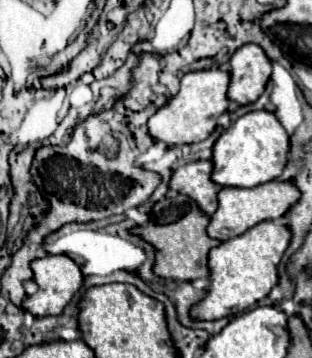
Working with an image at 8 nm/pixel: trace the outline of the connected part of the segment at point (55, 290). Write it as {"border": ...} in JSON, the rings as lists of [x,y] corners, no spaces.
{"border":[[[46,256],[32,262],[34,282],[38,284],[38,292],[34,296],[28,296],[24,300],[24,308],[32,312],[34,316],[58,316],[64,312],[64,308],[72,302],[74,294],[84,284],[84,272],[82,268],[68,256]]]}

